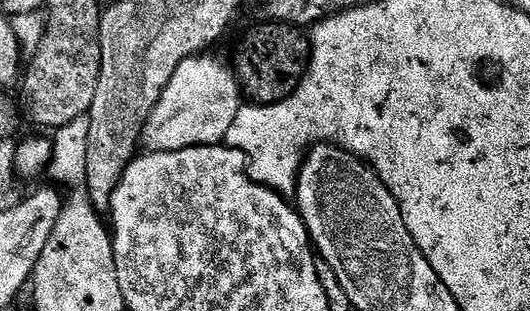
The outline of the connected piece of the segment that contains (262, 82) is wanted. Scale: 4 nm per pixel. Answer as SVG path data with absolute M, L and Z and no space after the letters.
M294 25L267 26L271 27L259 27L244 37L233 64L242 94L252 104L273 104L288 99L306 75L311 53L308 36L300 28Z

